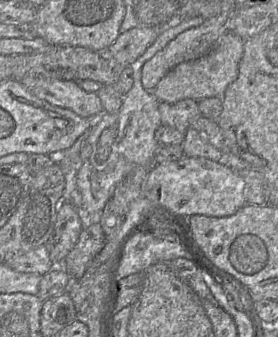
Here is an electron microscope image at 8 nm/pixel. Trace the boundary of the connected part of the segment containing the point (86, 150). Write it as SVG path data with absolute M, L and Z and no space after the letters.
M193 16L174 27L164 27L157 39L146 51L129 65L133 71L133 86L123 96L123 103L120 109L116 113L103 113L97 119L90 119L91 127L88 130L88 137L81 148L81 167L76 179L77 189L81 196L81 204L76 207L76 210L81 220L82 228L98 223L103 208L113 195L116 187L134 167L155 164L154 155L158 146L155 132L162 123L158 110L159 101L154 95L154 90L146 90L142 86L142 67L145 62L165 48L180 33L201 25L204 20L201 16Z

